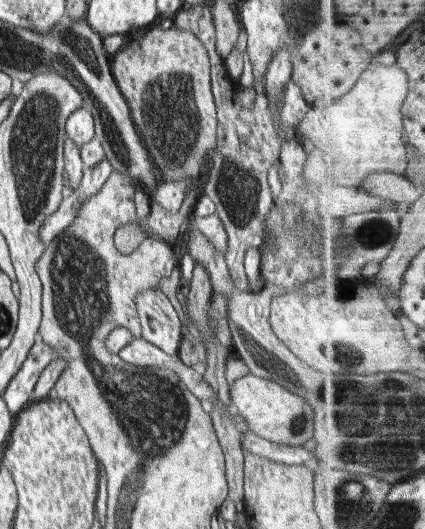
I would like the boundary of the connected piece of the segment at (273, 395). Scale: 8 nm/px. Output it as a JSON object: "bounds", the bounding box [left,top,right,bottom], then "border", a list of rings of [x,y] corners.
{"bounds":[229,373,315,445],"border":[[[252,373],[242,375],[234,381],[229,396],[232,407],[246,421],[250,433],[274,443],[311,445],[315,413],[302,396],[292,394],[277,382],[254,376]]]}

